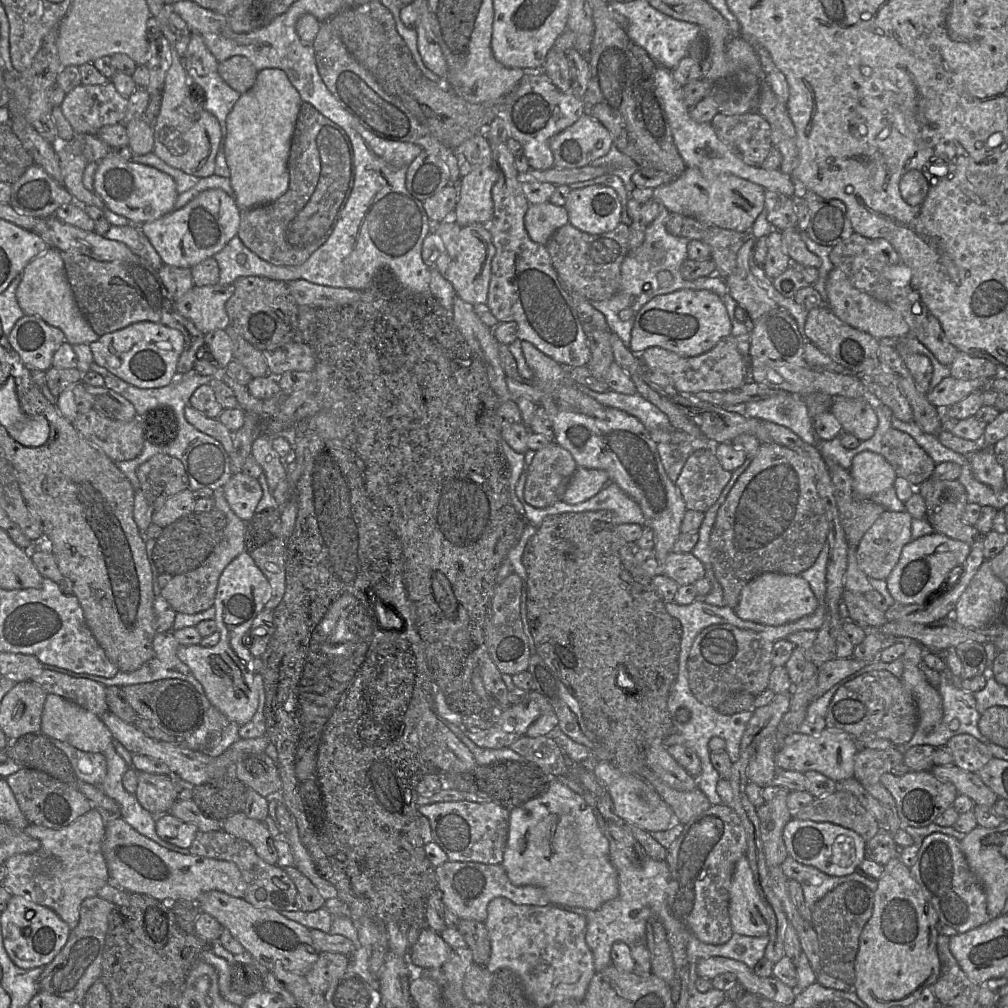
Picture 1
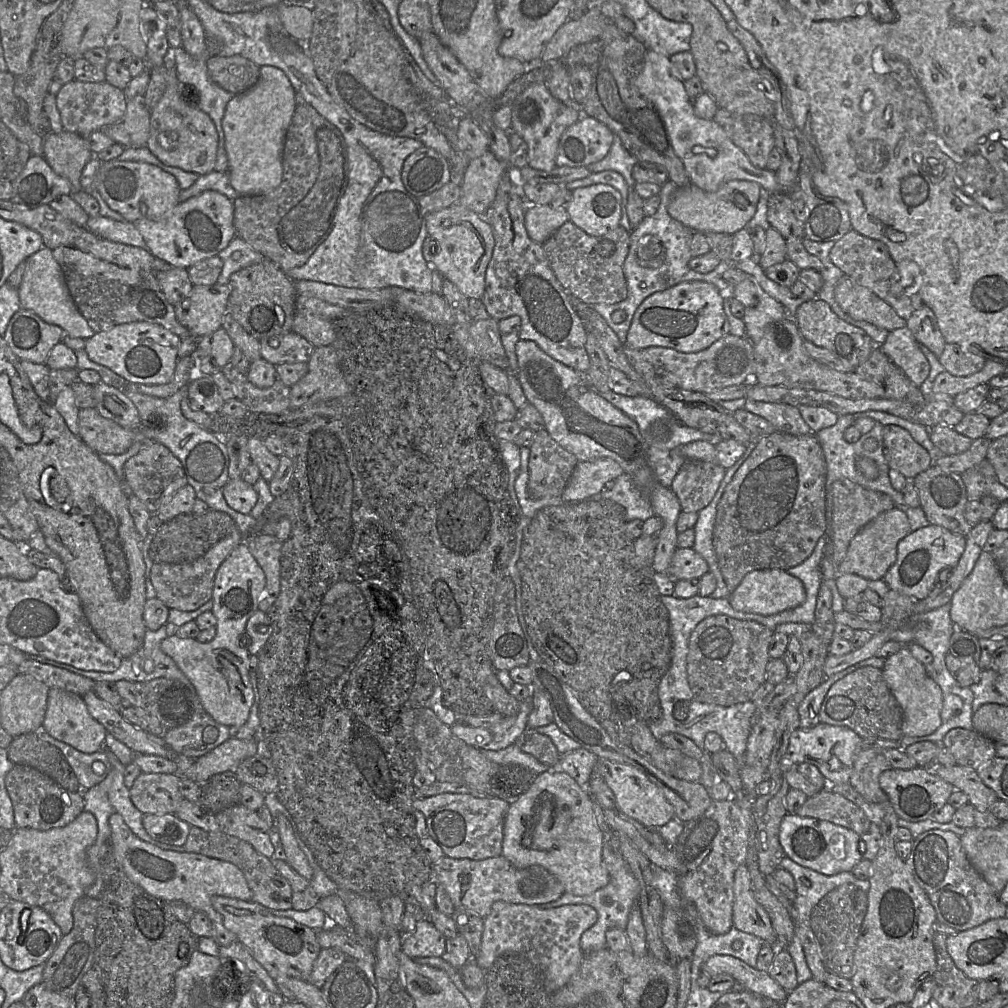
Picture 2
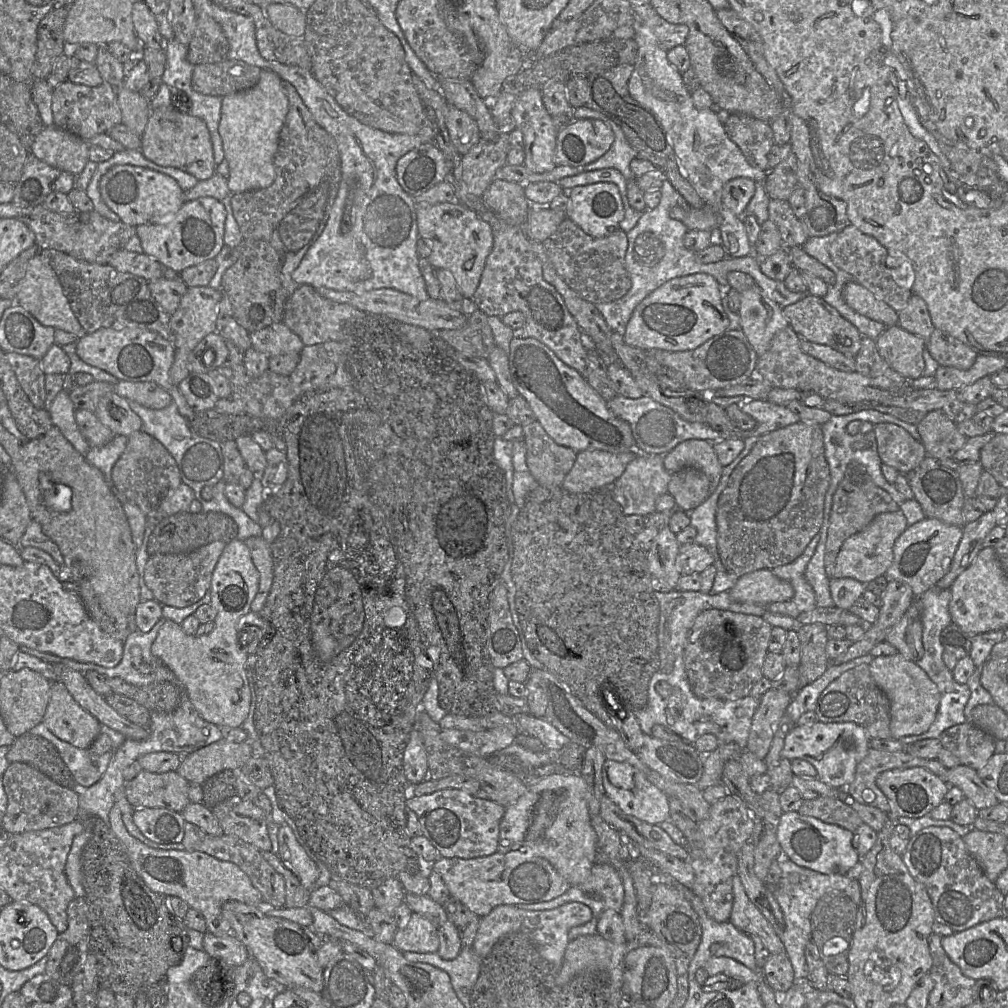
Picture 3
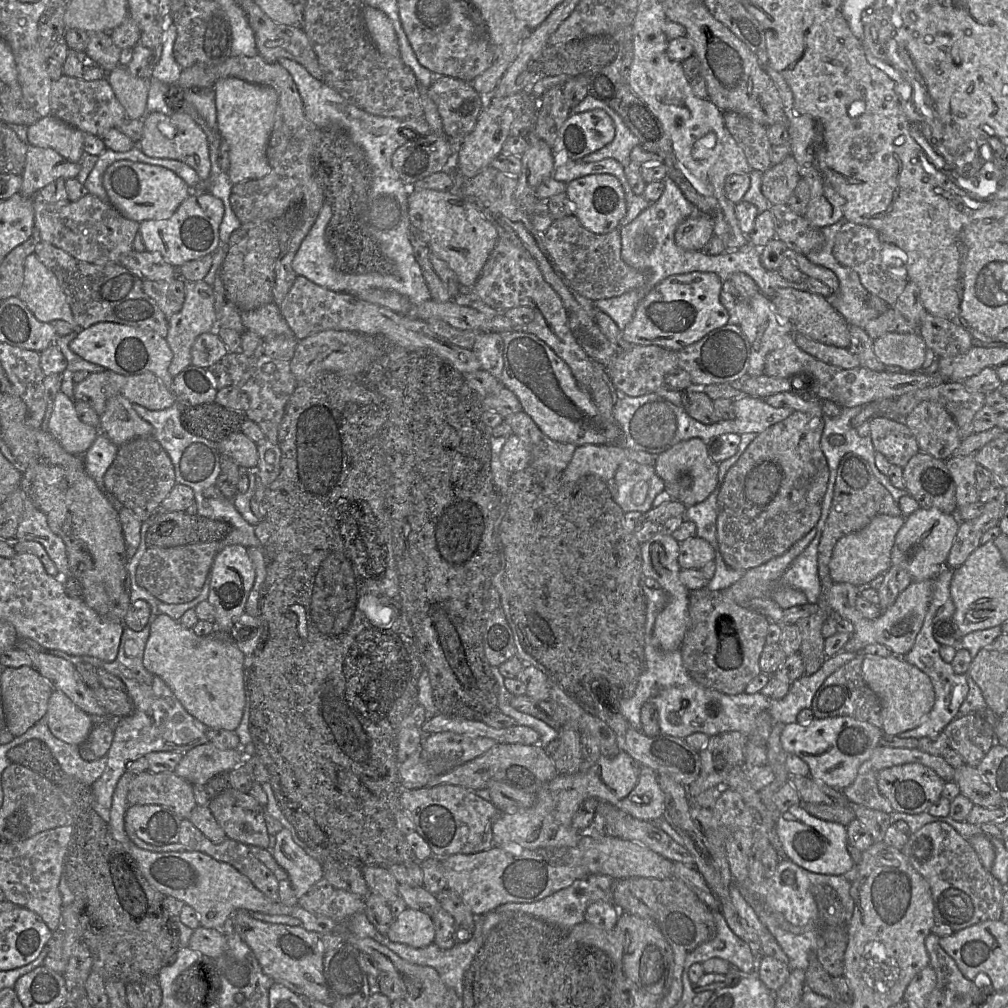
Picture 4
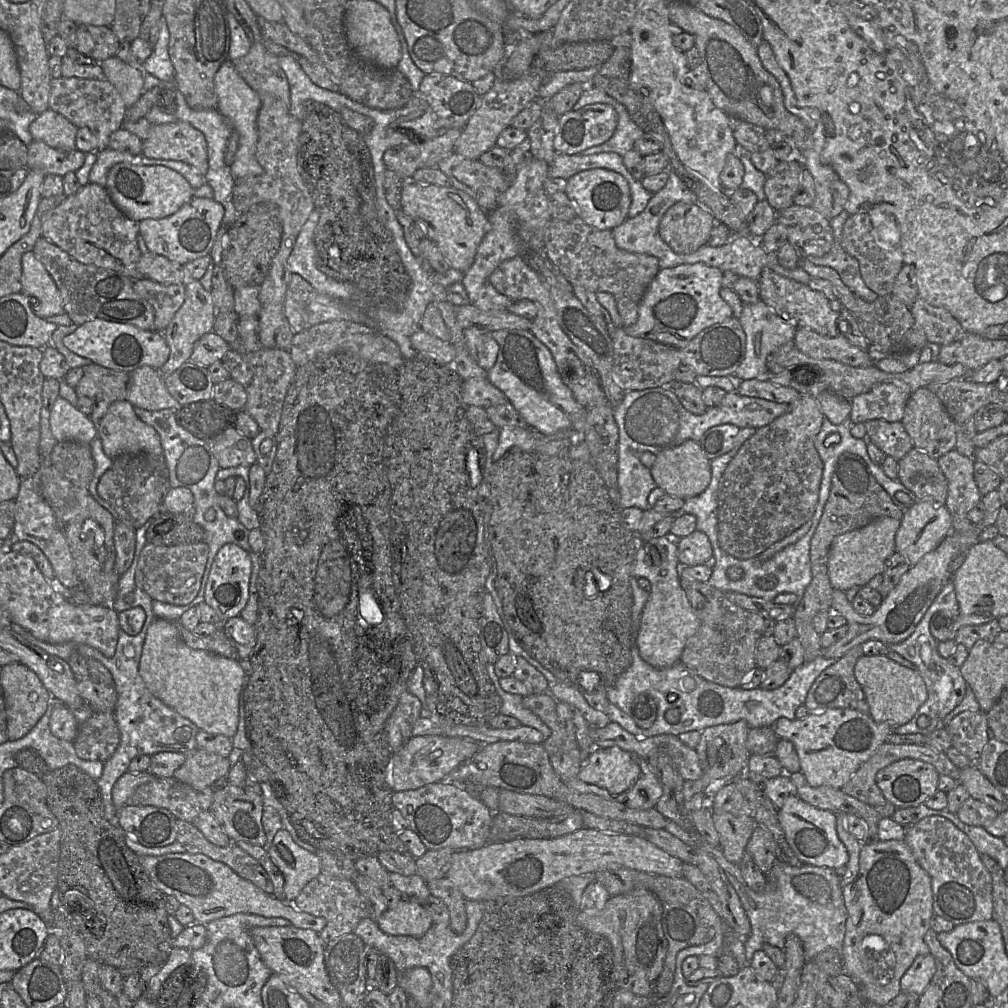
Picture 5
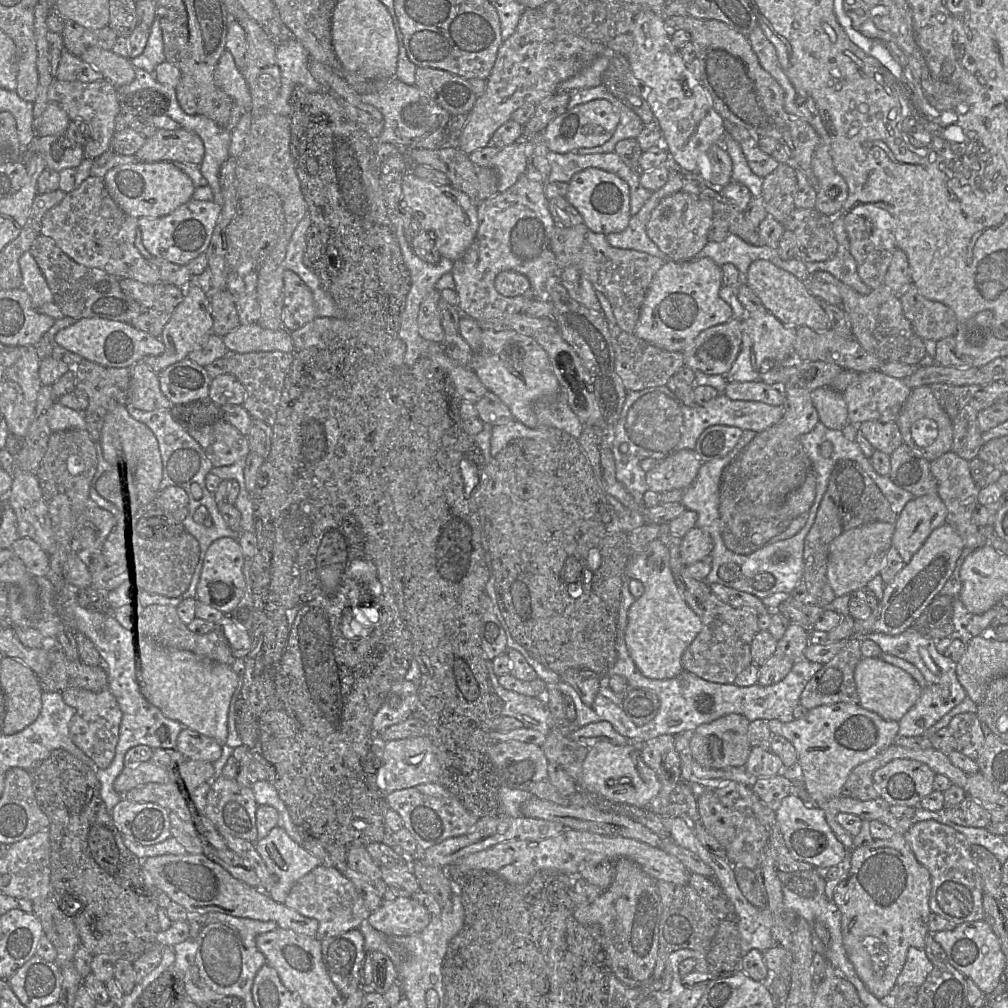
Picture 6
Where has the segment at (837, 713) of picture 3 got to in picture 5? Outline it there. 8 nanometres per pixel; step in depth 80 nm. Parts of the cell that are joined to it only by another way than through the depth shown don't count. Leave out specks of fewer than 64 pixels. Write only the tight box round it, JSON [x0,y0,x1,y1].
[804,645,870,715]

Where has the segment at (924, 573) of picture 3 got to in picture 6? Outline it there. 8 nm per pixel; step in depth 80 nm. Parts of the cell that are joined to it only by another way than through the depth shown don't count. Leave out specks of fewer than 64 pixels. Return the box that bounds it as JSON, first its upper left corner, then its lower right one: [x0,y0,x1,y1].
[892,494,947,563]

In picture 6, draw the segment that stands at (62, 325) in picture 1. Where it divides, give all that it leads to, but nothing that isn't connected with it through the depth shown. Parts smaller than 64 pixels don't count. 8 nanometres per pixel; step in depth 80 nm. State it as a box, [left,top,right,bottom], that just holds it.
[19,253,53,309]

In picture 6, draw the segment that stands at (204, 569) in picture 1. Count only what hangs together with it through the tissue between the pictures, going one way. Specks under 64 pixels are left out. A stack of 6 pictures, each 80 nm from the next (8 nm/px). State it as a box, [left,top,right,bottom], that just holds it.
[129,526,200,598]

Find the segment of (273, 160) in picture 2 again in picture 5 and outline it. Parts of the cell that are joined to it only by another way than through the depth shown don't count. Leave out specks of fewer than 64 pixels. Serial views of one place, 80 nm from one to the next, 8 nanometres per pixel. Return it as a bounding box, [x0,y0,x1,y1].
[214,58,263,179]

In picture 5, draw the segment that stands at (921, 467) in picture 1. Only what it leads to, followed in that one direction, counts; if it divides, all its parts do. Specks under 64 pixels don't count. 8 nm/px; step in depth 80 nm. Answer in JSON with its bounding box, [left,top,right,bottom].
[864,419,914,461]

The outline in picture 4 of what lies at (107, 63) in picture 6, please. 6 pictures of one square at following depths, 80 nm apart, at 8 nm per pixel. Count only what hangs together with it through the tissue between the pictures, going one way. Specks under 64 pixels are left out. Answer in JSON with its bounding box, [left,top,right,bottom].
[106,65,149,119]

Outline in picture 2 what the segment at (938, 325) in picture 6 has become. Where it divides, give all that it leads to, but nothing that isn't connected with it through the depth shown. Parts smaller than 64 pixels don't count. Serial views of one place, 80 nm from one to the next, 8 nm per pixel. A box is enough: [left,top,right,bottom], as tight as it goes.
[938,343,986,377]

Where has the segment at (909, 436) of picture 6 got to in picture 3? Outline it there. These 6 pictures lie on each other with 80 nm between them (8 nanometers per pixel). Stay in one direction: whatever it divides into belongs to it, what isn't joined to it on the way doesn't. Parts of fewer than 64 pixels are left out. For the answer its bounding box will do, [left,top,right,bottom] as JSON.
[916,410,967,460]

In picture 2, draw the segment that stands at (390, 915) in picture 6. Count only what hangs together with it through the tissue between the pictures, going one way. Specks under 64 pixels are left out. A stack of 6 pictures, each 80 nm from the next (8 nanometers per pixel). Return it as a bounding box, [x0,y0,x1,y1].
[402,918,446,959]

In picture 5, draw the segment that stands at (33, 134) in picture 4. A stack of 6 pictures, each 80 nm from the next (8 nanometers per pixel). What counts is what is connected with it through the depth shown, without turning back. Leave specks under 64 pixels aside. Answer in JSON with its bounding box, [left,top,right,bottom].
[29,109,78,151]

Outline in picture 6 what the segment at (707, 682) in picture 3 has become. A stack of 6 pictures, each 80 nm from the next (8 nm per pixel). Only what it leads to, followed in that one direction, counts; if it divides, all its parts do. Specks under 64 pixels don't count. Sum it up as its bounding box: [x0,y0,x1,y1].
[658,524,758,684]

